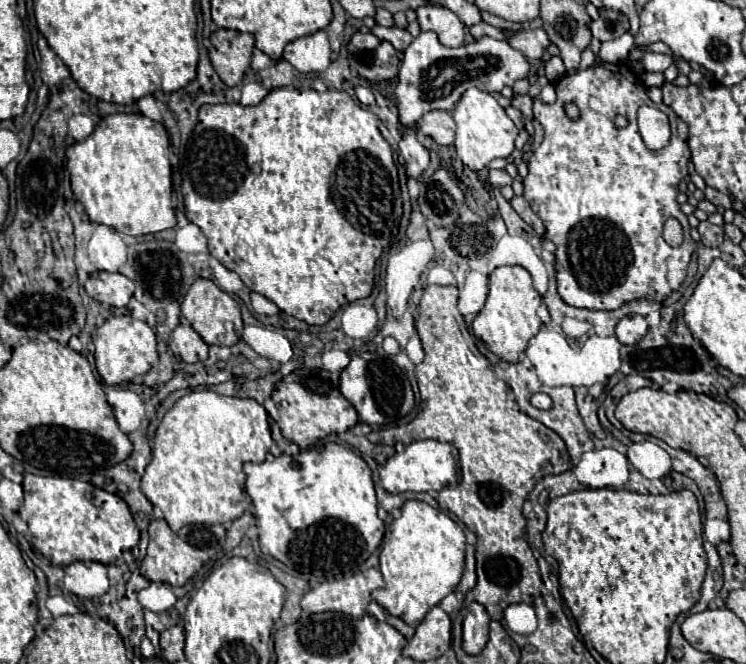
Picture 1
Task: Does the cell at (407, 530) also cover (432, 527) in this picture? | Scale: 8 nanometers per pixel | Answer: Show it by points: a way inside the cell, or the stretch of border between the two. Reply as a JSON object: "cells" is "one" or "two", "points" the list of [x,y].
{"cells":"one","points":[[419,524]]}

